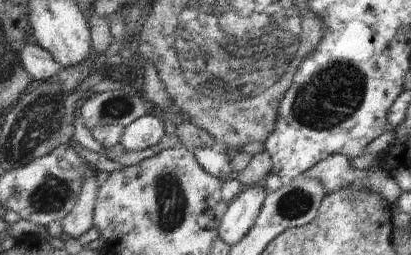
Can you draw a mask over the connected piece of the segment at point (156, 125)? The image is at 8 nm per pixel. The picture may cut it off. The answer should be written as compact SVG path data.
M147 113L124 127L120 144L126 151L141 151L157 145L165 137L164 118Z

